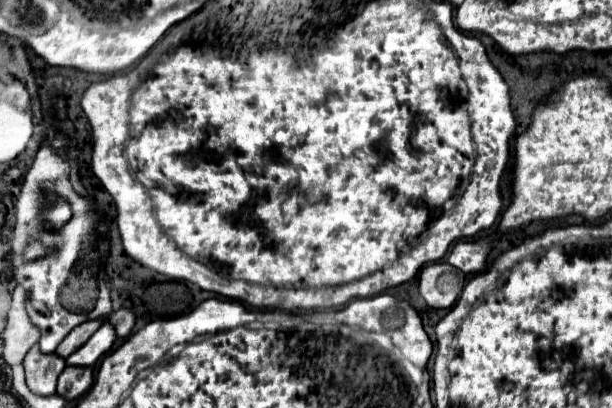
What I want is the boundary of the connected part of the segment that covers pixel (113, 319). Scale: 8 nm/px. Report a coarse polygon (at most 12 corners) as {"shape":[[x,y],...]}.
{"shape":[[132,309],[114,311],[108,321],[118,337],[128,337],[134,327]]}

